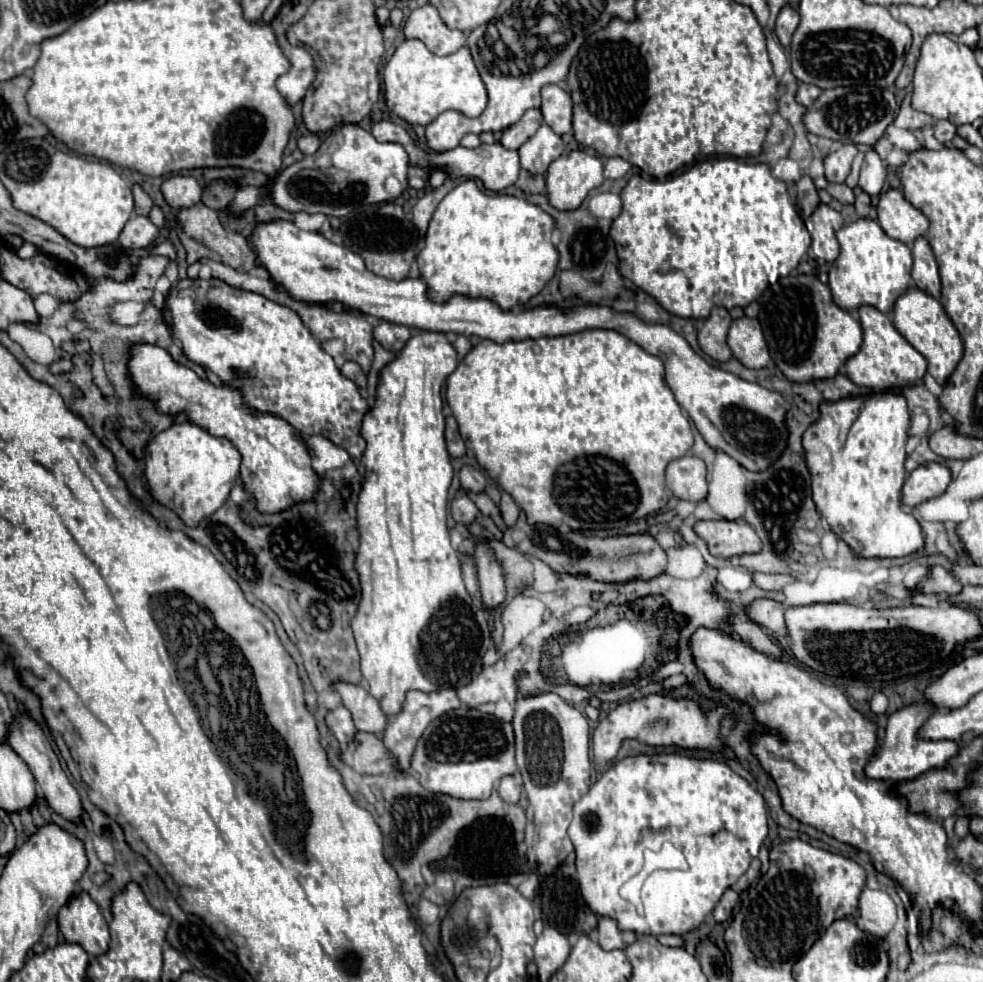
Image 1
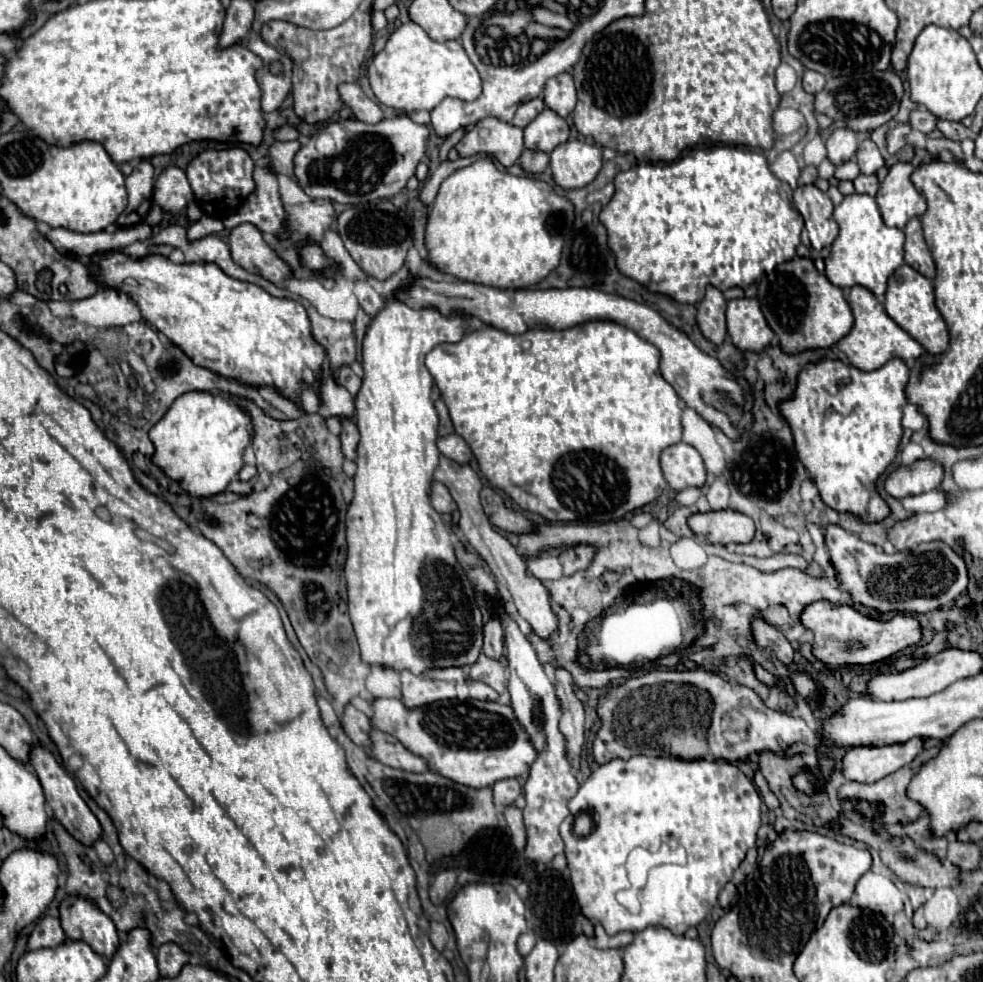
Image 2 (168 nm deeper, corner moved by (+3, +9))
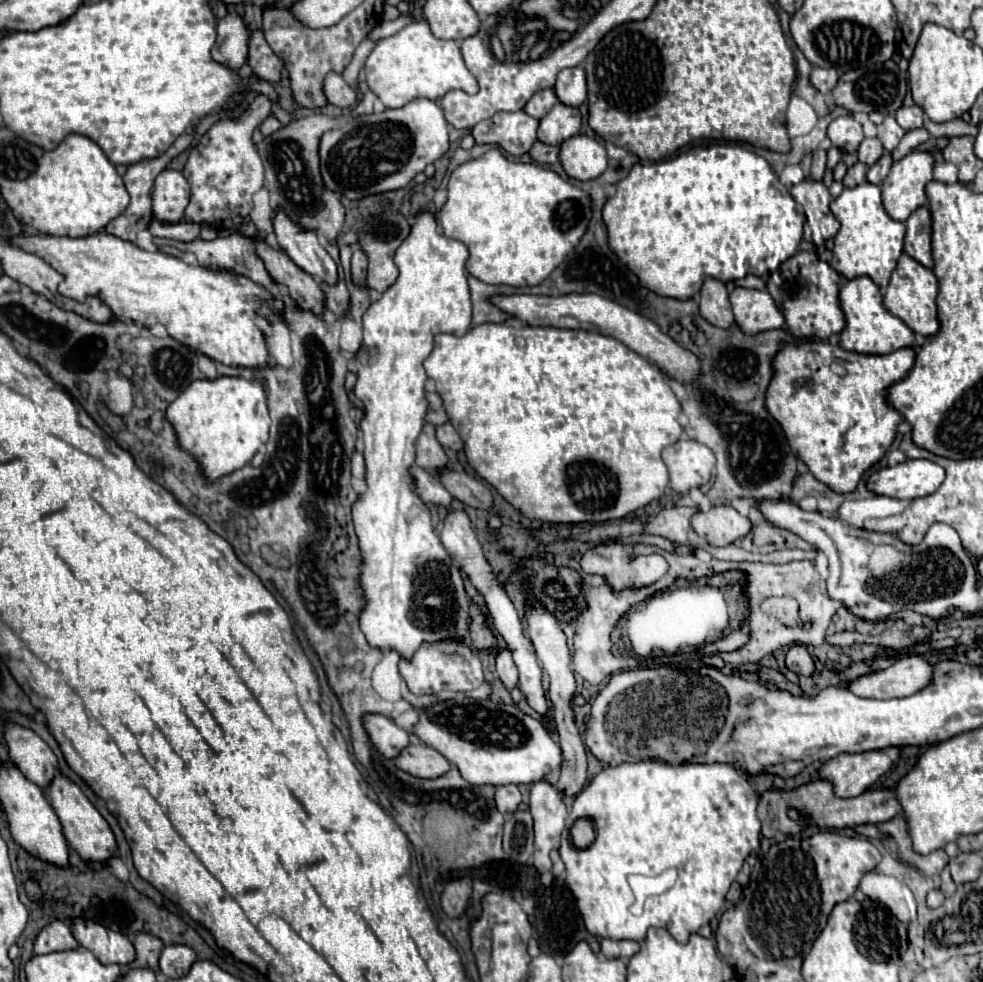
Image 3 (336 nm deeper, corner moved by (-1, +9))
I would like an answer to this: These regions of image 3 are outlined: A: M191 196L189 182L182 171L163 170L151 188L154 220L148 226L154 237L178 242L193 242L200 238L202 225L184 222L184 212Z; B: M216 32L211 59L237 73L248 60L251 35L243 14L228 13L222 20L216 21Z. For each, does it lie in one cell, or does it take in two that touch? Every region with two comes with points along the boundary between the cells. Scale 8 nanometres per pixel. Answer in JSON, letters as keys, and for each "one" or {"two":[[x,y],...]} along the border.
{"A":{"two":[[154,219],[156,218],[165,223],[175,223],[182,220]]},"B":"one"}

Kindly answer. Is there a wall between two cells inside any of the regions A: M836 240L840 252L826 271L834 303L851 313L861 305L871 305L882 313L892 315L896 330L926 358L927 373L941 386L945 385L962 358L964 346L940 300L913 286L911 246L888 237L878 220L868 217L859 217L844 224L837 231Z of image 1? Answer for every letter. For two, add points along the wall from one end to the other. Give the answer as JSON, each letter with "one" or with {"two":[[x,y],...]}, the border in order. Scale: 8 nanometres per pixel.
{"A":{"two":[[912,286],[894,302],[892,314]]}}

